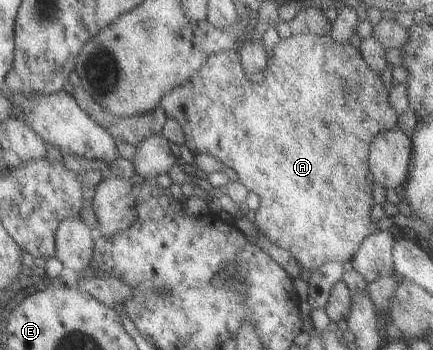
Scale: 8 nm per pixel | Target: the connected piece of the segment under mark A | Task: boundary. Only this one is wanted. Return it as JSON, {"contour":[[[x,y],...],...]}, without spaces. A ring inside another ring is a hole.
{"contour":[[[294,34],[286,36],[285,38],[279,37],[273,50],[271,50],[271,56],[267,59],[265,68],[261,70],[261,74],[265,76],[263,82],[259,84],[251,84],[243,78],[243,69],[240,65],[238,57],[235,55],[236,50],[231,51],[219,51],[213,54],[209,54],[203,62],[203,66],[199,66],[191,78],[187,78],[183,84],[175,86],[175,90],[167,92],[160,100],[160,107],[163,109],[163,114],[166,118],[173,118],[177,120],[177,124],[181,126],[184,134],[184,144],[192,152],[207,153],[213,158],[216,158],[221,164],[227,166],[235,172],[237,180],[243,184],[249,192],[257,194],[259,196],[259,204],[257,208],[253,210],[252,222],[257,230],[258,234],[261,234],[263,238],[267,238],[271,244],[279,246],[293,255],[293,258],[297,260],[301,269],[308,270],[310,273],[315,271],[315,268],[319,268],[323,262],[341,262],[346,265],[349,262],[355,248],[359,242],[363,240],[367,235],[373,234],[377,228],[376,222],[373,222],[369,218],[369,212],[371,206],[374,204],[373,197],[371,196],[371,186],[373,186],[373,178],[367,168],[367,152],[370,142],[374,140],[375,136],[392,129],[399,116],[391,108],[387,100],[387,93],[389,87],[385,87],[379,73],[371,72],[359,51],[351,47],[348,41],[335,42],[327,34]]]}

